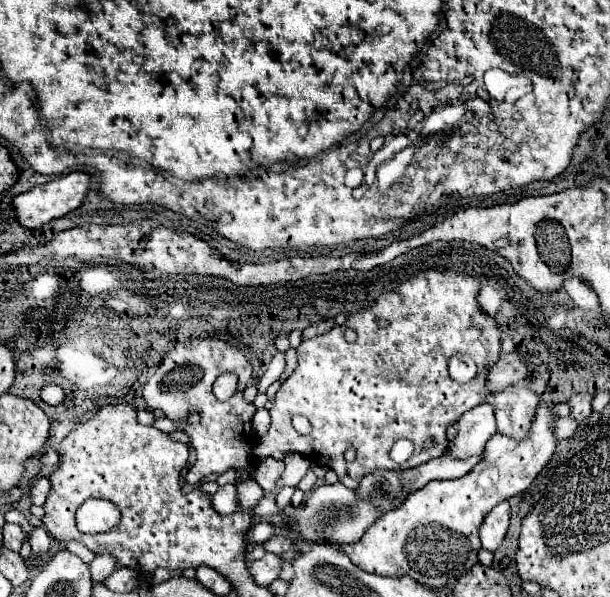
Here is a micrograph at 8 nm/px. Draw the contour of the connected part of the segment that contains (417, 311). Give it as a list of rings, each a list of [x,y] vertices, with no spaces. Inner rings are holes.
[[[425,270],[399,284],[395,290],[379,296],[375,308],[361,310],[347,318],[347,328],[357,332],[357,340],[353,344],[345,342],[343,326],[333,328],[323,336],[303,340],[297,348],[299,366],[275,394],[271,428],[255,446],[255,458],[265,460],[275,452],[299,452],[311,462],[333,468],[347,488],[357,488],[357,484],[375,470],[405,470],[429,462],[431,458],[439,458],[447,446],[447,426],[457,422],[463,412],[481,404],[481,392],[485,392],[487,398],[487,372],[499,358],[501,350],[495,320],[485,316],[477,304],[479,288],[479,280],[471,276]],[[455,354],[469,354],[477,364],[477,376],[469,384],[459,384],[449,378],[447,364]],[[295,414],[309,418],[313,426],[311,434],[301,436],[295,432],[291,424]],[[397,438],[407,438],[415,444],[415,452],[405,464],[395,464],[389,458],[389,450]],[[427,440],[433,442],[431,448],[425,448]],[[349,446],[355,450],[353,462],[345,462],[343,458]]]

